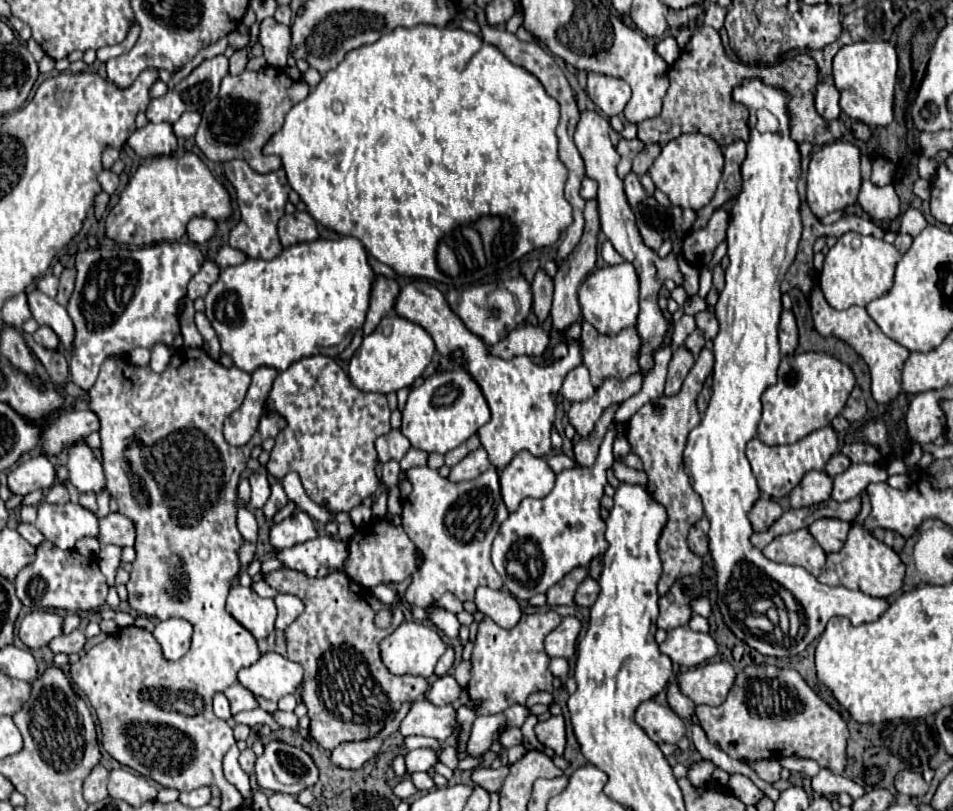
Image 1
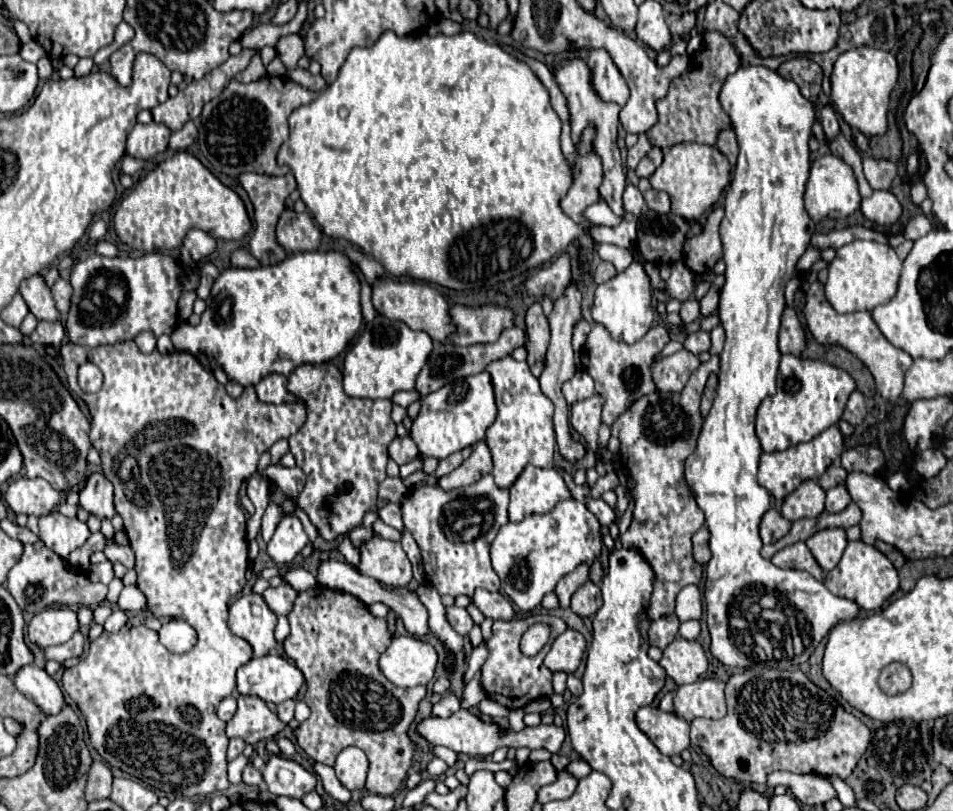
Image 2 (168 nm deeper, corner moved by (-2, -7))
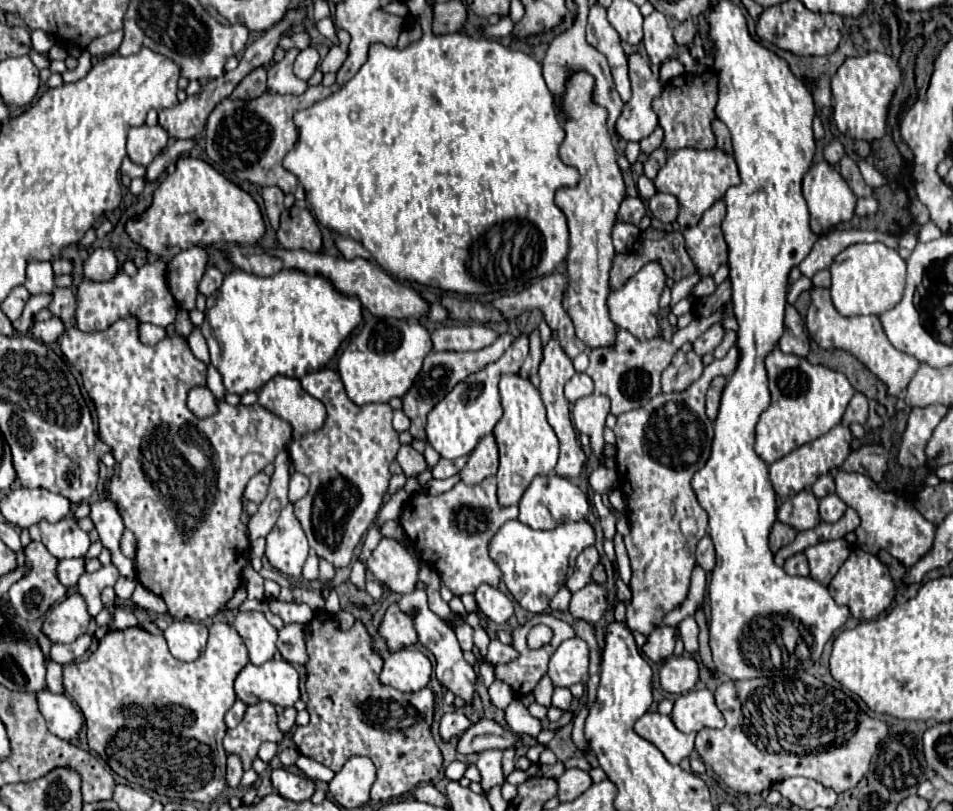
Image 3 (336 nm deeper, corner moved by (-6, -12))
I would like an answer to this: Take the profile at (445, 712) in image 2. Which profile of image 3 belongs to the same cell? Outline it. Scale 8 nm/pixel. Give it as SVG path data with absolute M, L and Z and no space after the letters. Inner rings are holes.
M453 710L447 712L441 718L441 738L447 742L457 734L463 734L463 730L467 730L467 726L471 726L471 722L467 720L467 716L463 714L463 710Z

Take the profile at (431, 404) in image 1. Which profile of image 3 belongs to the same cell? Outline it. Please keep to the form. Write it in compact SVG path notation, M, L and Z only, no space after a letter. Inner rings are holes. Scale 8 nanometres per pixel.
M519 334L515 342L507 348L507 352L493 364L487 364L483 370L469 374L463 382L459 382L427 416L427 438L429 444L443 456L443 458L459 458L471 454L471 450L477 446L477 442L487 436L495 424L499 422L503 408L501 408L501 398L499 398L499 378L501 370L503 374L515 374L519 372L525 356L529 352L529 336Z

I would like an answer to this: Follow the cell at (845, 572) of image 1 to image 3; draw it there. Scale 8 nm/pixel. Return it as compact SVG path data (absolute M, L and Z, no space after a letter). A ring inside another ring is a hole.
M859 548L851 550L847 562L839 568L839 572L833 576L833 580L827 588L833 596L833 600L837 604L847 606L857 620L873 620L875 616L885 612L895 598L895 582L891 580L887 566L877 556L867 554Z

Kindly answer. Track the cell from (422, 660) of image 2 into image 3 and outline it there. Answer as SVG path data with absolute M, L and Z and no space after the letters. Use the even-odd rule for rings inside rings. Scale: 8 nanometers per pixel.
M403 648L385 660L381 684L401 692L417 692L429 684L431 670L431 660L423 652L415 648Z

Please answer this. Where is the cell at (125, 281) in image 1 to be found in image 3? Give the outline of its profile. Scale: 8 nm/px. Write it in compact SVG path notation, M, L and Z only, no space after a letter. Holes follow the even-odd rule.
M160 259L139 268L135 276L127 276L125 272L119 272L113 280L107 282L91 282L83 278L77 290L77 300L79 306L75 318L77 318L77 328L83 332L105 330L115 320L121 320L125 316L137 316L139 322L151 322L165 328L175 322L175 314L177 314L177 304L165 280L165 262L161 262Z

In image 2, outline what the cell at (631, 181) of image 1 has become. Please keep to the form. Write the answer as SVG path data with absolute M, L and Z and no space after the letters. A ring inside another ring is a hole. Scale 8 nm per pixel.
M627 183L625 193L623 193L623 207L625 207L625 211L627 211L629 215L639 217L639 213L641 213L641 209L643 209L643 205L645 205L645 201L643 201L641 191L639 191L633 183Z

